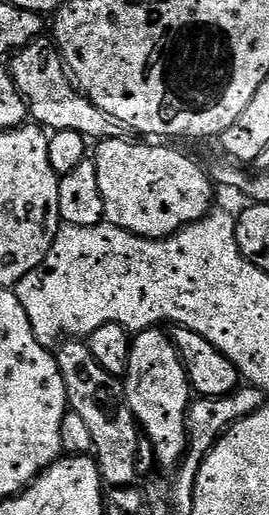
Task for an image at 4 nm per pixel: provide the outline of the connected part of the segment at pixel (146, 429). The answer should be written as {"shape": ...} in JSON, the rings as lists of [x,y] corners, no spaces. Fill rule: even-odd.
{"shape":[[[141,330],[132,337],[129,368],[122,381],[138,427],[153,444],[156,463],[175,468],[183,461],[189,445],[187,411],[191,408],[193,391],[170,333],[161,331]]]}

